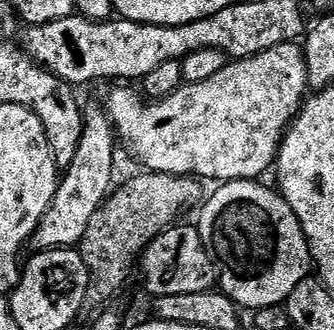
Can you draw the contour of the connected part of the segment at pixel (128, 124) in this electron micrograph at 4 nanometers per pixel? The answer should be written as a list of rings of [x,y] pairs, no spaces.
[[[288,43],[286,45],[278,45],[277,47],[269,47],[269,51],[261,51],[252,57],[246,57],[240,61],[232,60],[221,71],[217,71],[217,75],[213,75],[213,79],[205,79],[201,83],[193,83],[188,85],[184,83],[176,93],[168,97],[160,97],[158,99],[148,99],[138,88],[135,87],[119,87],[123,89],[115,89],[108,97],[105,97],[105,108],[107,114],[111,117],[111,122],[115,125],[115,135],[120,142],[123,141],[131,148],[131,153],[137,160],[143,164],[144,170],[153,173],[172,173],[177,177],[193,177],[202,179],[204,182],[210,183],[226,183],[228,181],[254,181],[262,178],[263,172],[267,168],[276,164],[279,156],[279,147],[283,144],[283,138],[287,136],[288,129],[291,128],[295,116],[303,108],[305,98],[309,93],[307,84],[307,63],[302,48],[298,44]]]

